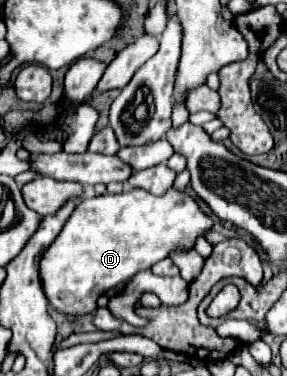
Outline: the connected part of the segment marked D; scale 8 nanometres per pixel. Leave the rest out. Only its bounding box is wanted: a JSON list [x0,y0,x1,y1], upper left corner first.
[40,189,212,315]

